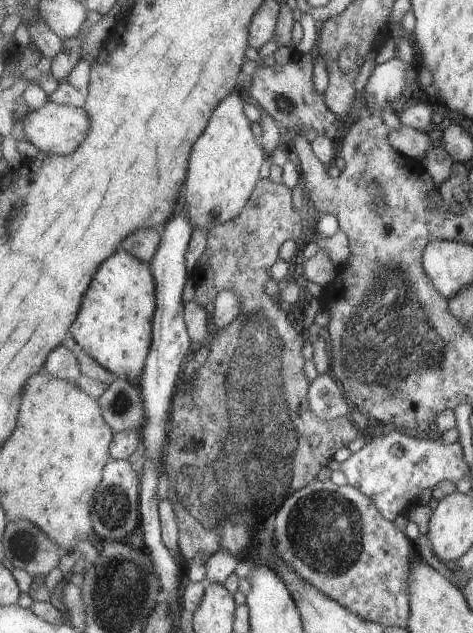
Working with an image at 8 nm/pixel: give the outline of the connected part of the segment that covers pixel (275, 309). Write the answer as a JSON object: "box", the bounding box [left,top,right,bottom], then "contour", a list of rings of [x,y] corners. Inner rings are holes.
{"box":[163,179,364,563],"contour":[[[260,179],[247,206],[242,209],[242,212],[235,216],[228,222],[223,222],[218,226],[214,226],[209,230],[209,241],[206,252],[201,256],[196,268],[190,274],[190,278],[194,282],[196,294],[194,298],[204,306],[214,303],[219,297],[219,294],[224,291],[234,291],[242,302],[240,314],[224,329],[216,332],[213,338],[207,344],[209,353],[203,365],[195,372],[195,377],[191,378],[191,385],[183,384],[182,390],[178,390],[174,395],[169,421],[171,429],[168,432],[167,444],[163,452],[164,473],[168,475],[168,496],[167,499],[173,502],[178,521],[178,546],[180,546],[180,556],[182,561],[189,563],[196,552],[203,551],[208,556],[213,556],[220,551],[228,551],[236,556],[242,556],[248,553],[251,546],[251,526],[254,523],[261,523],[265,521],[271,512],[277,511],[283,502],[297,490],[302,487],[307,487],[312,481],[316,480],[316,476],[320,474],[320,470],[324,466],[328,466],[328,462],[334,458],[334,454],[352,444],[358,436],[364,436],[362,431],[356,426],[350,416],[338,417],[335,419],[328,419],[316,415],[310,406],[308,400],[308,388],[310,388],[310,379],[306,378],[304,374],[304,364],[306,358],[302,354],[302,348],[307,343],[302,336],[302,332],[294,328],[294,321],[288,310],[279,302],[277,298],[269,296],[264,290],[264,286],[272,280],[272,266],[278,262],[278,254],[280,248],[286,240],[295,241],[302,236],[304,230],[304,213],[303,210],[294,212],[294,202],[292,202],[292,190],[284,183],[272,182],[269,179]]]}

